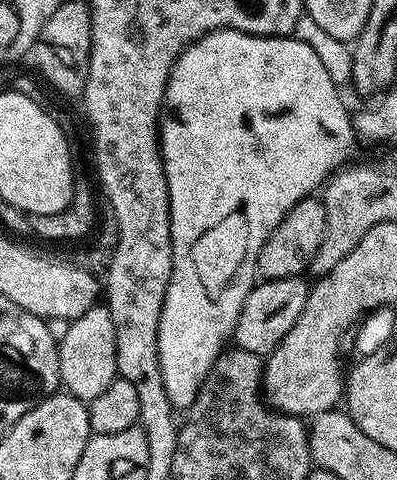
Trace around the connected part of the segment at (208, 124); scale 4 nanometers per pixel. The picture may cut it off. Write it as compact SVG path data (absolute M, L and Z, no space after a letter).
M212 31L203 35L197 43L192 43L181 53L172 67L168 78L168 88L164 94L164 109L160 120L160 155L164 158L164 172L168 182L170 197L170 217L172 218L172 272L170 285L166 289L166 301L162 309L162 317L158 325L158 357L162 369L162 381L166 385L166 393L170 397L173 408L187 409L198 397L198 389L202 381L210 373L214 361L225 350L224 343L233 338L238 313L242 313L242 305L250 293L250 289L258 282L256 262L258 249L274 233L278 221L298 205L298 201L309 198L315 189L323 188L326 180L337 169L349 162L352 150L358 144L358 136L353 116L348 115L348 107L340 96L341 88L326 73L322 61L301 39L281 37L279 35L247 35L241 31Z

